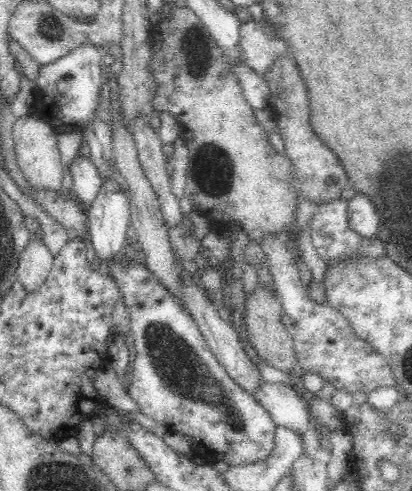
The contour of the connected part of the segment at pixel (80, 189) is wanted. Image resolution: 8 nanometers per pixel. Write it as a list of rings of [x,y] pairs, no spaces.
[[[78,151],[70,173],[73,177],[73,193],[75,201],[86,210],[91,208],[92,202],[100,195],[102,180],[96,166],[91,162],[88,154]]]

